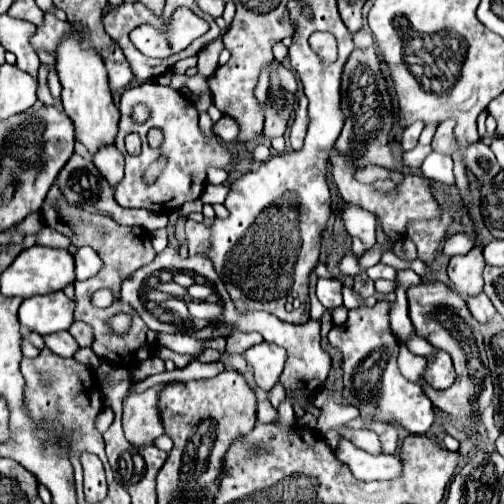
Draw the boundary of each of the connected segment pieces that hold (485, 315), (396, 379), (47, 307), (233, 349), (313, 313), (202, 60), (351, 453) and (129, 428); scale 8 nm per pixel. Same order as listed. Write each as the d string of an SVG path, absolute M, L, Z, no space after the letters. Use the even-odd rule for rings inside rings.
M485 293L477 295L477 297L469 297L467 299L467 307L471 311L471 315L479 321L479 323L485 323L485 321L491 321L493 315L495 315L495 307L493 303L489 301L489 297Z
M377 301L373 307L349 309L349 319L329 331L329 343L343 355L343 405L355 405L363 419L397 423L409 433L425 433L433 423L433 403L423 389L399 373L399 341L389 327L389 303Z
M63 291L49 295L35 295L23 299L19 307L19 321L25 329L39 335L51 335L65 331L73 325L75 303L65 297Z
M233 333L233 335L229 335L229 355L243 353L243 351L247 351L249 347L253 347L261 341L263 341L263 337L259 333L245 333L245 335Z
M315 270L310 275L310 286L309 286L309 298L310 298L310 318L315 320L320 320L324 312L325 307L319 302L315 294L315 285L317 283L318 276Z
M221 37L217 41L211 41L197 57L199 57L199 63L197 63L197 69L199 69L199 75L205 75L209 77L215 69L217 69L217 59L219 59L219 53L223 49L223 41Z
M341 439L335 457L343 461L359 481L383 481L401 475L401 461L395 455L369 455L351 441Z
M161 385L147 389L141 395L127 395L123 399L123 431L133 445L153 445L163 435L163 425L157 409Z

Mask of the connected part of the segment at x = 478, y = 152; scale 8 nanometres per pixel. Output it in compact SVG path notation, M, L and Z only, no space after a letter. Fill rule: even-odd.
M477 141L473 143L471 147L465 149L463 153L465 157L465 165L467 169L477 177L477 179L483 179L483 181L489 181L493 179L501 167L497 165L497 159L493 155L493 151L489 149L489 145L485 145L483 141Z

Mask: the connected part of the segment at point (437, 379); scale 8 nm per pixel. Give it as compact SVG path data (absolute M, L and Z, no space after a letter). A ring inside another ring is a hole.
M437 349L433 359L429 361L427 365L427 371L425 371L425 379L427 383L433 387L433 389L443 389L443 385L451 385L455 381L455 371L453 371L453 363L451 363L451 357L449 353ZM443 375L449 375L447 379Z

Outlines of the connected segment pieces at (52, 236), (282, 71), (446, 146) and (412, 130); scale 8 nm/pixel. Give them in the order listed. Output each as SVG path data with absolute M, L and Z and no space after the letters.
M47 225L37 233L37 243L47 245L47 247L61 247L61 249L67 249L71 245L69 237L65 237L63 233L59 233L55 229L49 229Z
M280 65L278 75L282 89L287 93L295 93L298 87L298 80L293 72Z
M449 119L449 121L443 121L433 137L433 151L439 151L439 153L445 153L445 155L453 155L457 151L457 143L455 143L455 137L453 137L453 127L455 127L455 121Z
M415 121L413 125L409 125L403 131L403 135L401 135L401 147L403 147L403 151L409 151L409 149L413 149L417 145L417 139L419 139L423 127L425 127L423 121Z

